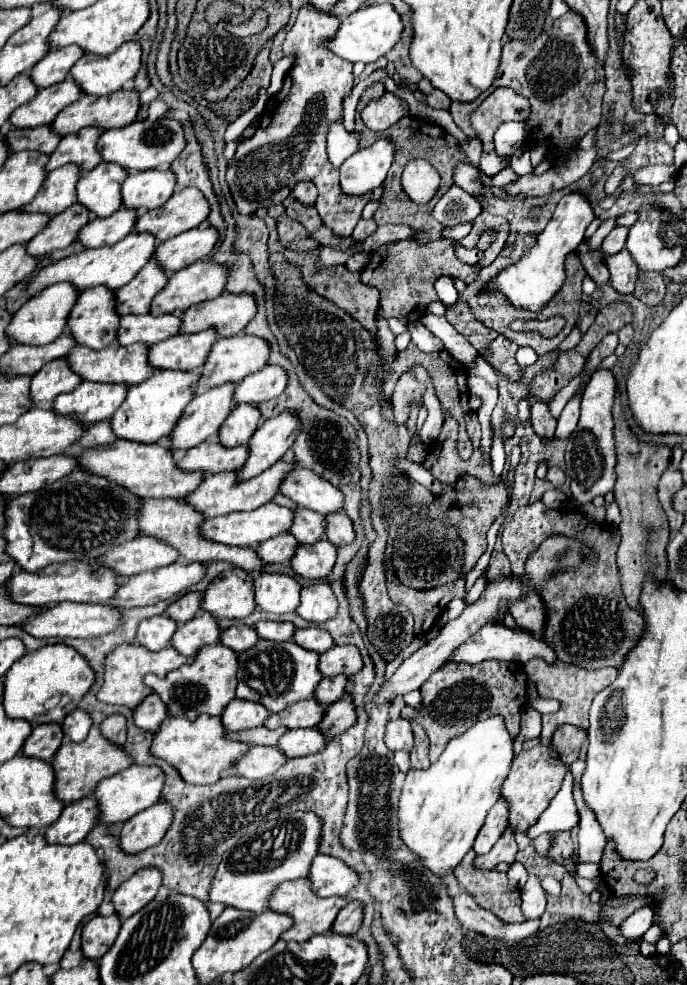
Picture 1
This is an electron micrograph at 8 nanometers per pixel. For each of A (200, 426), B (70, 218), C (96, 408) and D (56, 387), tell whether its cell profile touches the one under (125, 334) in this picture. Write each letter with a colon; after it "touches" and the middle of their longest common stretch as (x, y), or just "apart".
A: apart
B: apart
C: apart
D: apart

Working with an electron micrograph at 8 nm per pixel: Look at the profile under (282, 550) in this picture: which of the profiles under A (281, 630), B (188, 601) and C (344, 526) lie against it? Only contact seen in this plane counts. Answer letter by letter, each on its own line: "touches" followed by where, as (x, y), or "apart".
A: apart
B: apart
C: apart

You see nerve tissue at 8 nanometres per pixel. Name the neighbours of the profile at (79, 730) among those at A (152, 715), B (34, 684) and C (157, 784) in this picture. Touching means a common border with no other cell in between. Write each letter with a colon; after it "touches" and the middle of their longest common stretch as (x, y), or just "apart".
A: apart
B: touches (69, 713)
C: apart

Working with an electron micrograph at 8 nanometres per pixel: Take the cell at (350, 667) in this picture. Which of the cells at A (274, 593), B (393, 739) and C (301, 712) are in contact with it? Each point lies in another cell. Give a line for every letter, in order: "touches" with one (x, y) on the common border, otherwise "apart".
A: apart
B: apart
C: apart

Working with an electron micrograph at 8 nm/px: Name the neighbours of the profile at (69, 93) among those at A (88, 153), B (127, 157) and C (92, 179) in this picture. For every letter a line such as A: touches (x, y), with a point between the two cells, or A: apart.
A: apart
B: apart
C: apart

